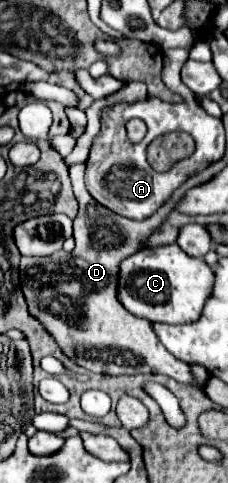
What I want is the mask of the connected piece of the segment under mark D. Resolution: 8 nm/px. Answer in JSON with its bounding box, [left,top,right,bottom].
[21,82,194,384]

